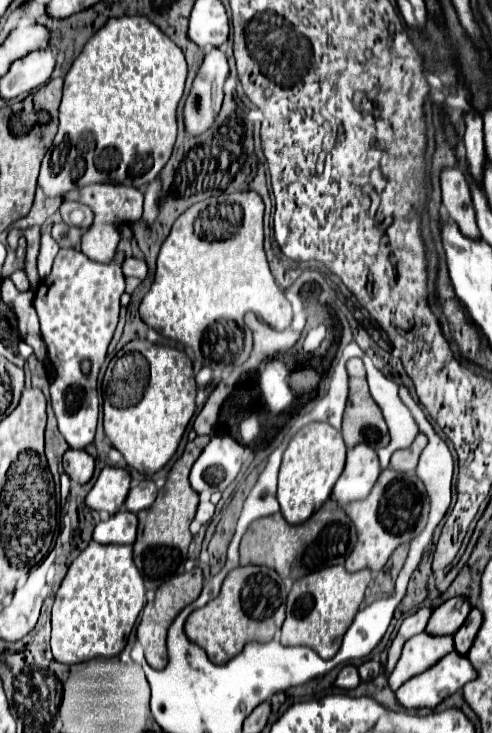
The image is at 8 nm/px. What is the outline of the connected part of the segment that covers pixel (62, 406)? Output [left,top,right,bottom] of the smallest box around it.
[34,248,124,448]

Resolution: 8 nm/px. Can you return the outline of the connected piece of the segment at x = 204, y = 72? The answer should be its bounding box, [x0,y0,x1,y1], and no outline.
[184,48,226,136]

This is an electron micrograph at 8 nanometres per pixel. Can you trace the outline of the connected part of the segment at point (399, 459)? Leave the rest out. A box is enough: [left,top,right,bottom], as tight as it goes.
[390,434,428,472]

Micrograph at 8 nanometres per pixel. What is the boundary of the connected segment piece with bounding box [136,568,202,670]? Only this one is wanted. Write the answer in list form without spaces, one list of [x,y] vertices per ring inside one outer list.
[[[194,568],[190,572],[184,572],[180,576],[170,578],[168,582],[164,582],[156,590],[156,598],[144,606],[144,610],[140,614],[140,624],[136,628],[136,634],[138,634],[138,642],[144,646],[146,660],[152,668],[160,670],[160,668],[166,666],[166,662],[168,662],[168,658],[166,658],[166,632],[168,632],[170,624],[174,622],[174,618],[180,614],[180,610],[184,606],[192,604],[198,598],[200,590],[202,590],[202,570]]]

